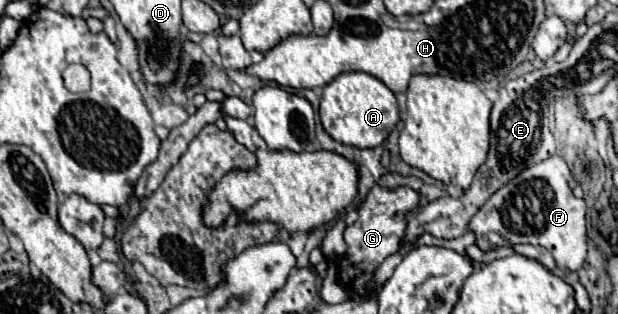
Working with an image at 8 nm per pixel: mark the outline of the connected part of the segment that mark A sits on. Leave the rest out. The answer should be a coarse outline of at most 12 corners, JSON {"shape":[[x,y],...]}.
{"shape":[[345,72],[323,88],[319,118],[333,140],[383,144],[399,122],[393,92]]}

